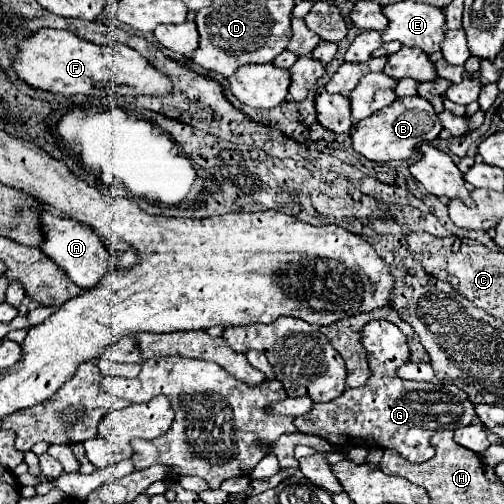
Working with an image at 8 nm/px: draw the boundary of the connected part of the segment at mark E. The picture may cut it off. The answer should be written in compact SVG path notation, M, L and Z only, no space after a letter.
M400 1L384 7L388 27L382 31L382 41L400 41L406 47L420 47L424 53L440 51L446 25L444 13L438 7L430 7L414 1Z

